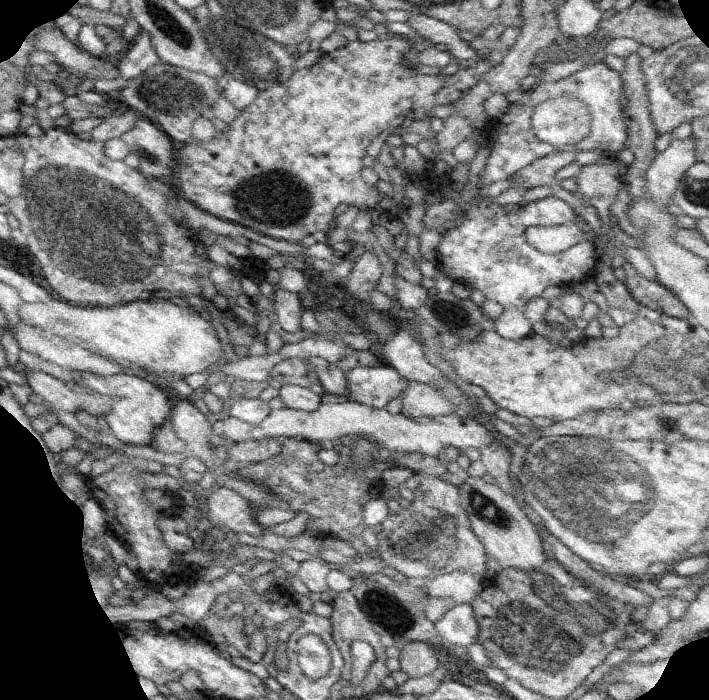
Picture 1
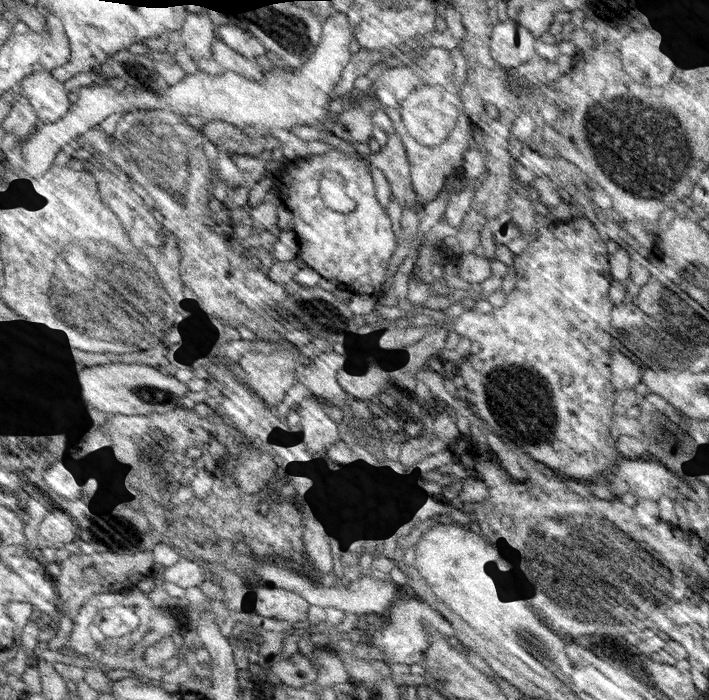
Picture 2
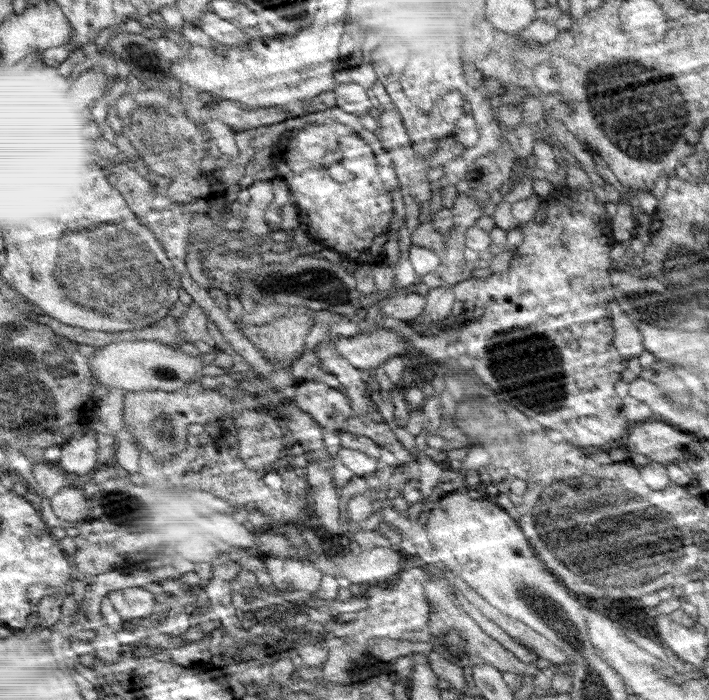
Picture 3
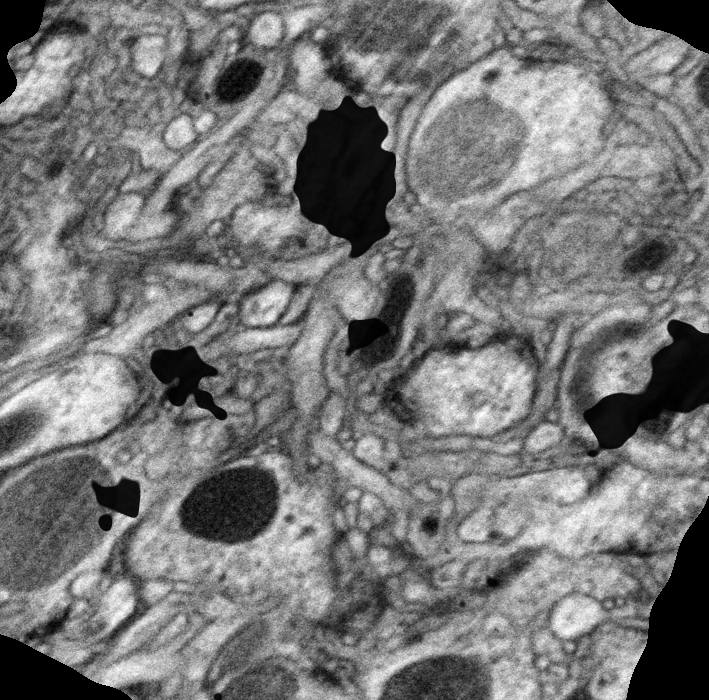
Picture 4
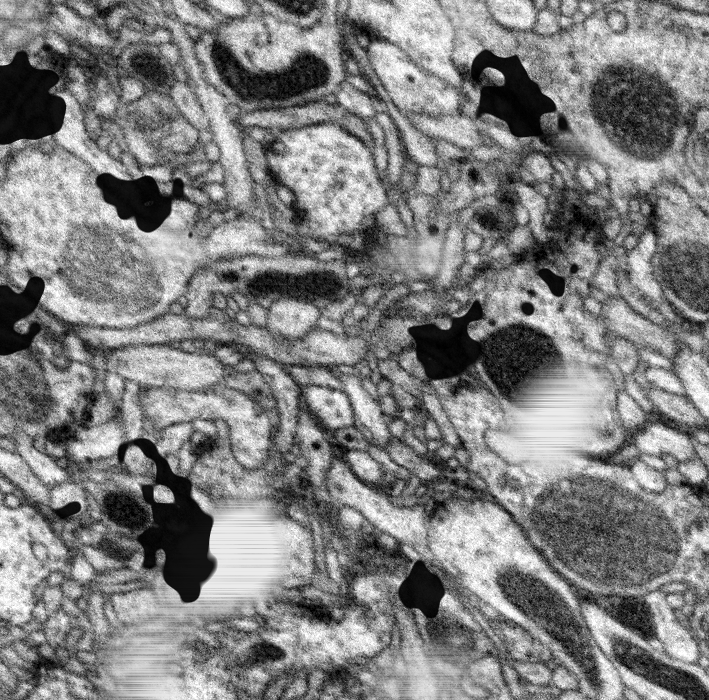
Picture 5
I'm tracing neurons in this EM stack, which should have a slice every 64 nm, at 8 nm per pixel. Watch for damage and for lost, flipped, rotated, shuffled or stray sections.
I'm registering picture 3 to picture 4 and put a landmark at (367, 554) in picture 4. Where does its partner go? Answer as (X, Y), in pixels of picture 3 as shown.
(524, 224)

